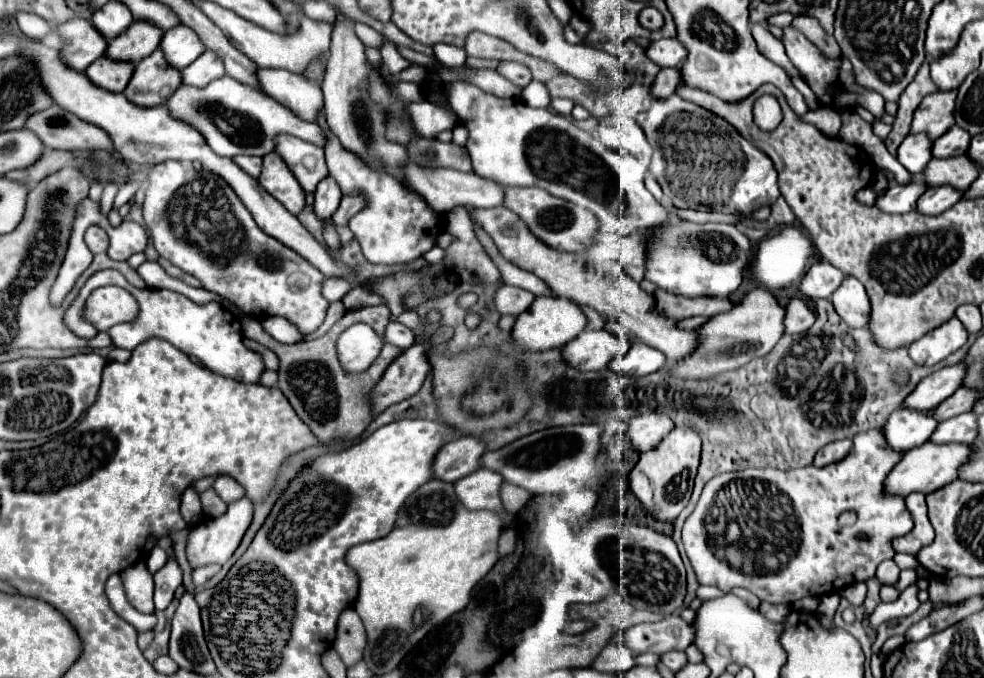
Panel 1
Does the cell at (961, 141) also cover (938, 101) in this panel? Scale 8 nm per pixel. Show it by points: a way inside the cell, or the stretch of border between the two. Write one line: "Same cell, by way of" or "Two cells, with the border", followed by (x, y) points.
Two cells, with the border (933, 141), (940, 138), (942, 134), (945, 134), (950, 128), (952, 128), (952, 126), (956, 125)

